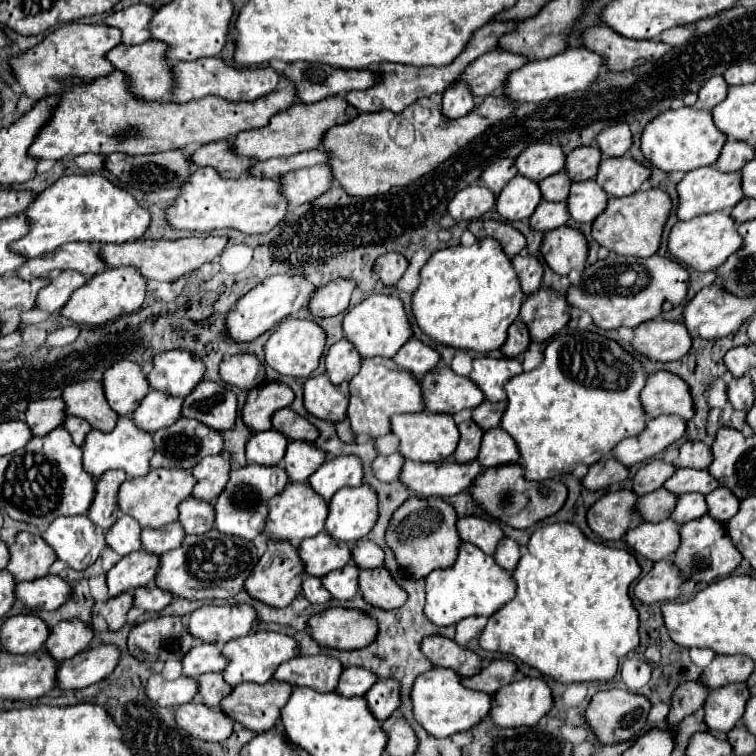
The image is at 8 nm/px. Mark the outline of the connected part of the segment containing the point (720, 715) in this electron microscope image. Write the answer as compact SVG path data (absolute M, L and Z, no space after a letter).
M729 683L719 689L711 689L705 701L705 723L709 729L725 729L713 733L731 731L745 713L745 703L751 697L747 683Z

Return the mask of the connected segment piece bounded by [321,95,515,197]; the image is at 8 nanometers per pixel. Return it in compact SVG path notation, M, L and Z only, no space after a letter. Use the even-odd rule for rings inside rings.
M489 95L471 111L471 115L467 115L467 119L449 121L439 115L439 103L439 97L423 97L399 115L391 111L359 113L353 121L331 127L331 131L323 135L321 149L327 153L327 165L331 167L333 179L353 197L387 193L389 187L407 185L435 169L435 165L443 163L443 159L451 157L459 147L465 147L467 141L481 135L491 123L511 117L515 109L505 95Z

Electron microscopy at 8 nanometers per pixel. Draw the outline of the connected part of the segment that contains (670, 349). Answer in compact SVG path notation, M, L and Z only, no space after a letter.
M653 319L635 329L631 343L651 361L677 361L691 349L693 337L681 321Z

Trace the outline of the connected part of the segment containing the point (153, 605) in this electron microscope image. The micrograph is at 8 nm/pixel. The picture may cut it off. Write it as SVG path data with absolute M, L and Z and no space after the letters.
M145 585L145 587L137 587L133 591L135 595L135 607L141 607L145 611L161 611L165 609L173 599L175 595L165 591L165 589L159 589L157 585Z

